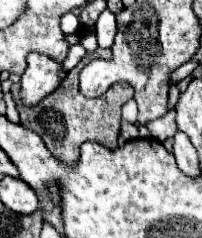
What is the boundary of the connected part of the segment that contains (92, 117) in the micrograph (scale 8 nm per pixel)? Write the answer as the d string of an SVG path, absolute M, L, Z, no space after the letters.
M98 48L94 54L86 54L76 65L76 68L72 68L68 72L64 84L58 90L54 90L50 96L46 96L36 108L32 108L32 110L18 108L22 126L26 126L28 130L40 134L40 138L48 146L50 154L56 160L62 160L64 164L74 164L78 160L78 156L80 156L80 146L84 142L88 142L88 140L98 142L98 144L102 144L106 148L112 148L112 150L118 146L120 120L122 120L120 110L122 110L124 102L128 102L134 96L132 86L128 82L116 82L100 98L86 98L86 96L82 96L82 92L78 87L80 70L92 58L106 58L108 60L110 56L112 56L112 52L102 50L102 48Z

